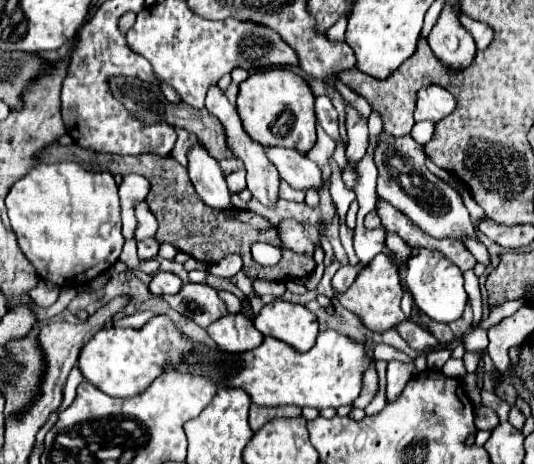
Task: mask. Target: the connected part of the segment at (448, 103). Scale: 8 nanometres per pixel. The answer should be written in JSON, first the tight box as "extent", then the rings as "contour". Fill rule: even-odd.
{"extent":[415,87,455,121],"contour":[[[427,87],[419,91],[415,121],[441,121],[455,109],[455,97],[443,87]]]}

